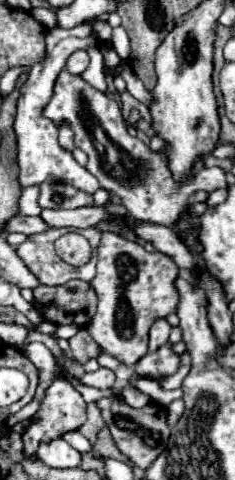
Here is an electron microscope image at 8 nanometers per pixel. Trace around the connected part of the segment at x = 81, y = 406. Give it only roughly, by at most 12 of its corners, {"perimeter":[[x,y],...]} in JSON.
{"perimeter":[[55,380],[23,434],[25,454],[39,440],[59,438],[87,418],[85,400],[67,380]]}

